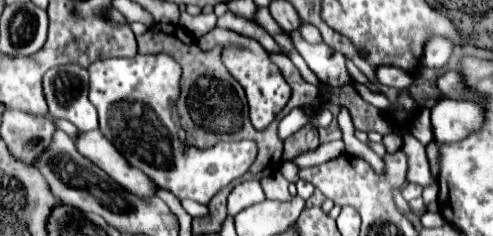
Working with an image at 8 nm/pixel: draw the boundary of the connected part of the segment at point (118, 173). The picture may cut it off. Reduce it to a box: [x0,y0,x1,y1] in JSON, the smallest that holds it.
[76,130,156,196]

